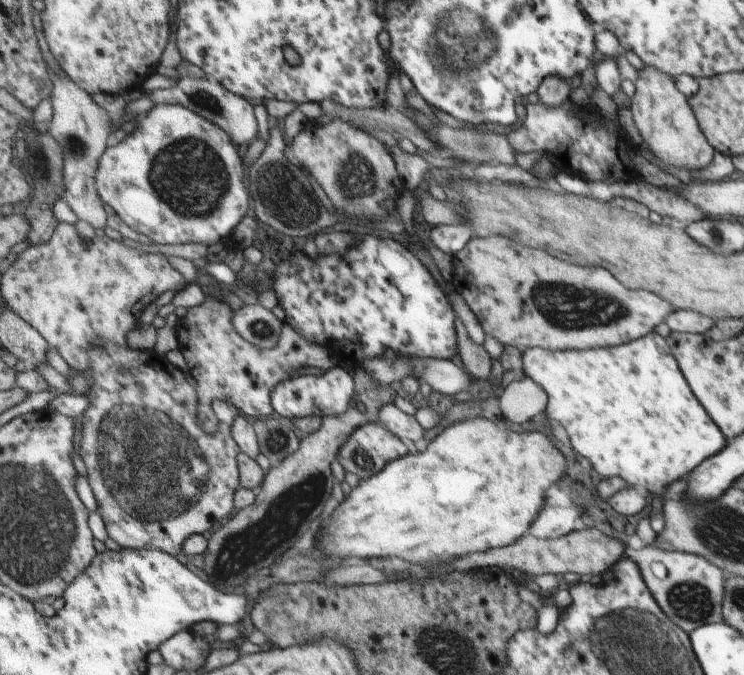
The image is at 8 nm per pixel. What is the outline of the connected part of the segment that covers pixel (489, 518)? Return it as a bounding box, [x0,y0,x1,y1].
[316,416,566,566]

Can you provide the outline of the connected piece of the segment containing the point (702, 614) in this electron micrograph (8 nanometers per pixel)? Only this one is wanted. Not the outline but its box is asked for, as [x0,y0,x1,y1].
[623,546,726,633]

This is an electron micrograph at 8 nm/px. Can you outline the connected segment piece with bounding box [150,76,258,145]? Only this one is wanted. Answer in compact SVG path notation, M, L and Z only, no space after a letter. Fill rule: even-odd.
M207 76L204 78L185 77L178 81L179 83L173 88L154 91L150 98L156 105L167 103L186 106L186 109L202 116L204 120L209 120L212 124L216 124L218 128L222 128L230 137L232 144L250 144L250 140L258 134L258 124L256 124L256 118L254 118L252 104L246 102L244 97L240 98L240 96L232 94L223 86L218 86L216 80ZM218 88L220 88L220 98L218 98Z

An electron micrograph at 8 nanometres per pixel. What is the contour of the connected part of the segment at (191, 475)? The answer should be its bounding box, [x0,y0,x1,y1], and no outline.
[80,344,242,556]

